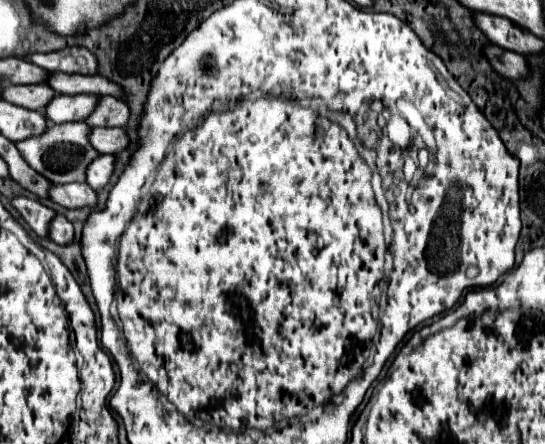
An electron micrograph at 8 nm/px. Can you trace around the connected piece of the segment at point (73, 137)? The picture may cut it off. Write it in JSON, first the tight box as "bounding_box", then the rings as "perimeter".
{"bounding_box":[16,122,100,184],"perimeter":[[[68,122],[68,124],[54,124],[46,130],[42,136],[34,136],[30,140],[16,142],[16,148],[22,152],[24,160],[36,168],[42,176],[52,180],[52,184],[68,184],[68,182],[86,182],[84,172],[100,152],[92,148],[88,140],[88,132],[92,132],[92,126],[86,122]]]}

